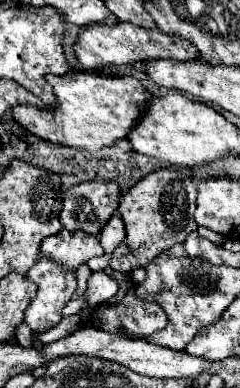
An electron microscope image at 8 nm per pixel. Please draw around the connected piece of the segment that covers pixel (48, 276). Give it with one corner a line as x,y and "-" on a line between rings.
40,256
26,278
38,286
38,292
26,308
24,322
34,332
46,332
60,322
60,310
76,290
76,274
58,270
48,258

